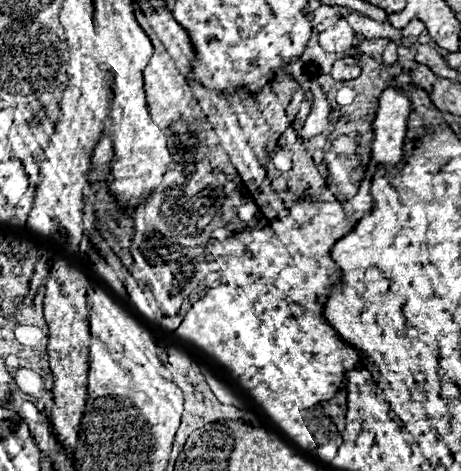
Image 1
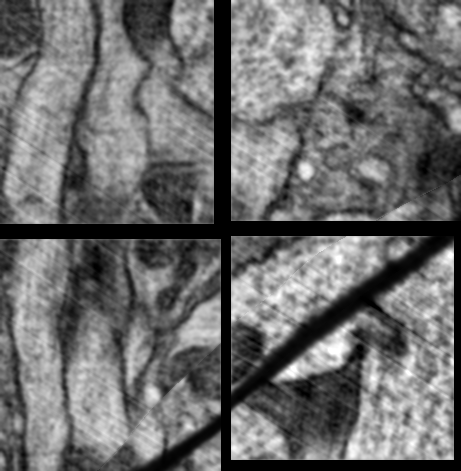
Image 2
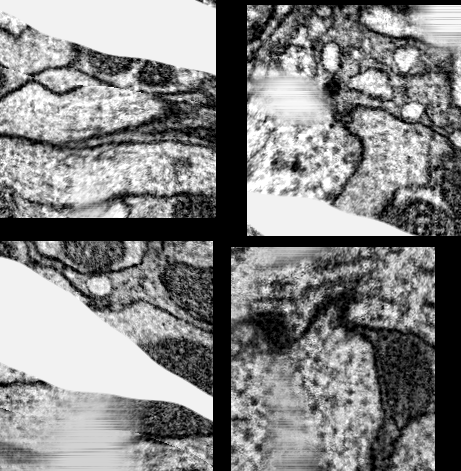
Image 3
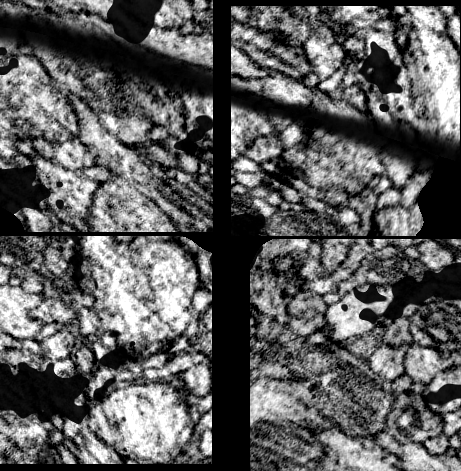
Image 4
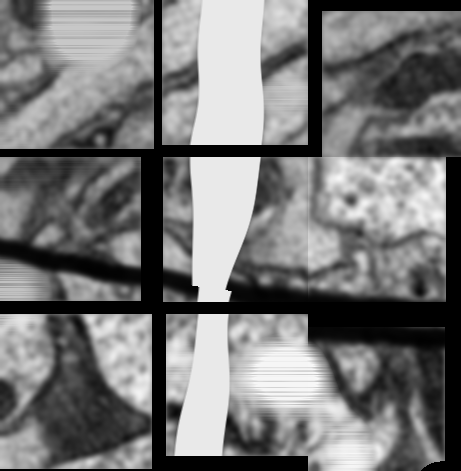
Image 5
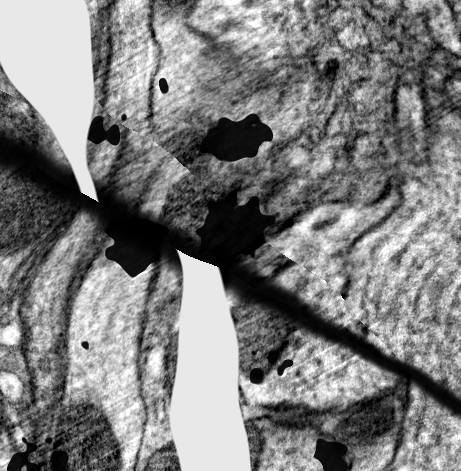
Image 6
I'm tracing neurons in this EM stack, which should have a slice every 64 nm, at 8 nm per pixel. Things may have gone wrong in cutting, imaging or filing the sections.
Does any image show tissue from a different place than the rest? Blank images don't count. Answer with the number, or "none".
4

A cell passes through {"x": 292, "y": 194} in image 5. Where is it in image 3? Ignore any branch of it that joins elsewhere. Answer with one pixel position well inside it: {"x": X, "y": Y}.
{"x": 399, "y": 152}

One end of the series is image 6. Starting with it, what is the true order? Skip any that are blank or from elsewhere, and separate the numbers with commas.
6, 1, 3, 2, 5

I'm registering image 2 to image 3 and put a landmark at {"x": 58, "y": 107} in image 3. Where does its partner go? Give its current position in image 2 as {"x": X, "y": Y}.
{"x": 125, "y": 93}

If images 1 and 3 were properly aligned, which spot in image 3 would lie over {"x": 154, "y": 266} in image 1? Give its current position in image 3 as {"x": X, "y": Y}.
{"x": 171, "y": 77}

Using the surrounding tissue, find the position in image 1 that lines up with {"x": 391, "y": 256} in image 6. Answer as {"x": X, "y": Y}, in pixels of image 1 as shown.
{"x": 369, "y": 262}

